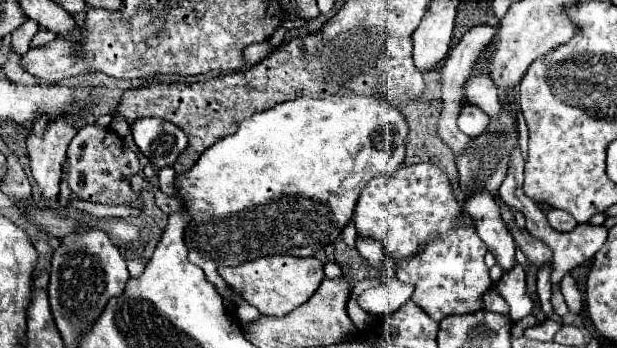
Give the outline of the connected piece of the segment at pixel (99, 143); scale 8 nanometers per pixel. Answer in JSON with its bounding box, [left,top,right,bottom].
[67,125,143,209]

